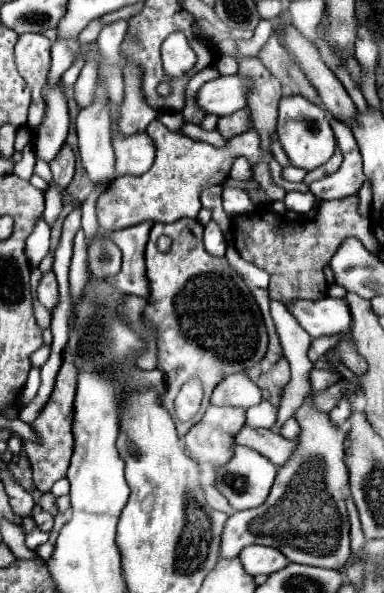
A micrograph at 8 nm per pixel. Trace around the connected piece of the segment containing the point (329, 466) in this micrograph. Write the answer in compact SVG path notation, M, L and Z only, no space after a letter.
M308 396L296 412L302 428L294 456L278 470L268 500L254 508L236 512L226 520L220 556L234 558L250 544L266 544L288 556L290 562L308 566L342 570L350 558L350 522L342 488L348 484L348 468L344 464L346 432L336 428L328 414L312 408Z

